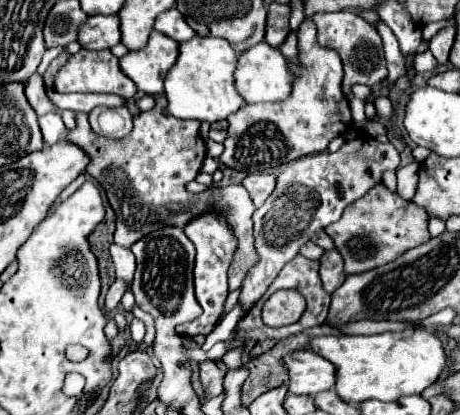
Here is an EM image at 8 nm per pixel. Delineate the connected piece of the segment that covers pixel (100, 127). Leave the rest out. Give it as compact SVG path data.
M125 106L121 108L95 108L91 114L89 114L89 122L91 122L91 128L99 134L99 136L105 136L105 138L125 138L131 130L133 130L133 120L131 120L131 114Z

